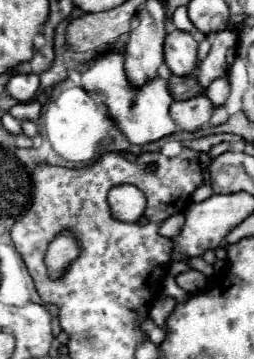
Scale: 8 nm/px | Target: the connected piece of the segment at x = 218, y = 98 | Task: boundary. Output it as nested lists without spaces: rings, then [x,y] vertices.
[[[217,78],[217,80],[213,80],[213,82],[209,84],[209,88],[207,88],[207,98],[213,102],[213,106],[225,104],[227,96],[229,96],[229,82],[227,82],[227,78]]]

